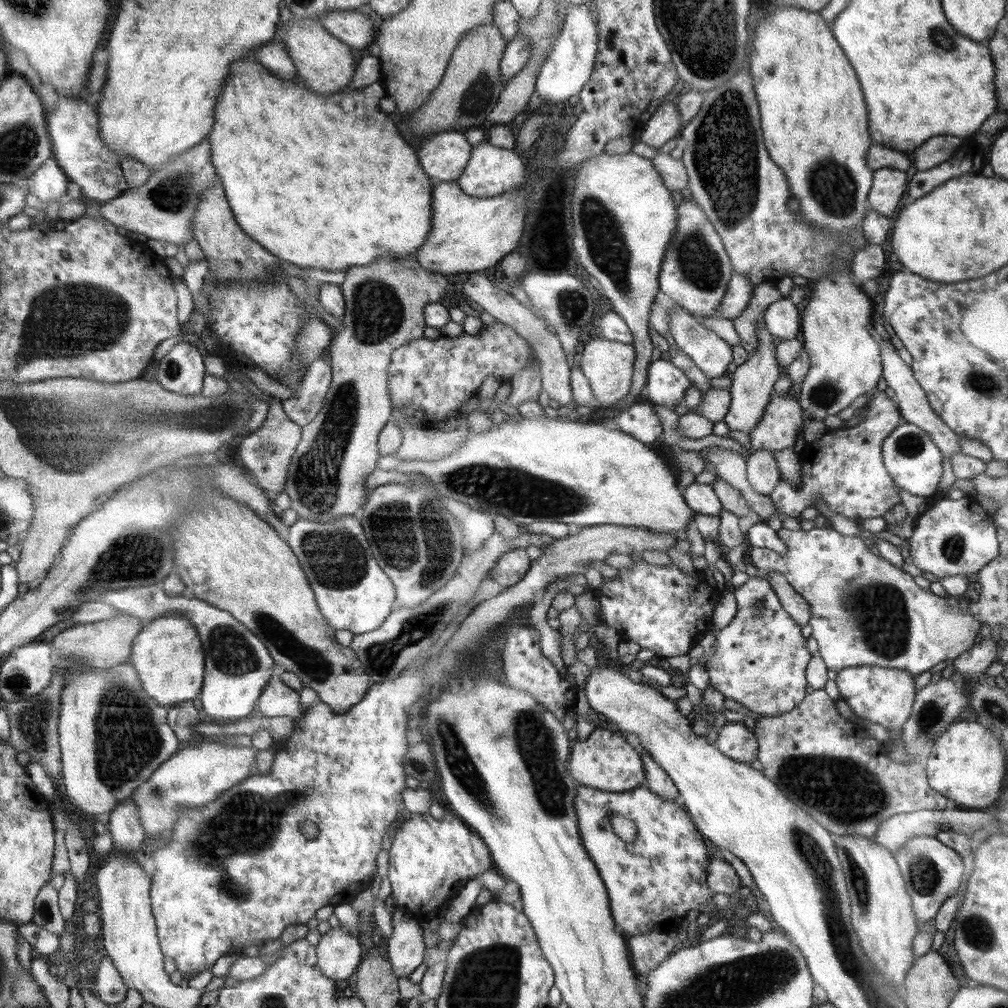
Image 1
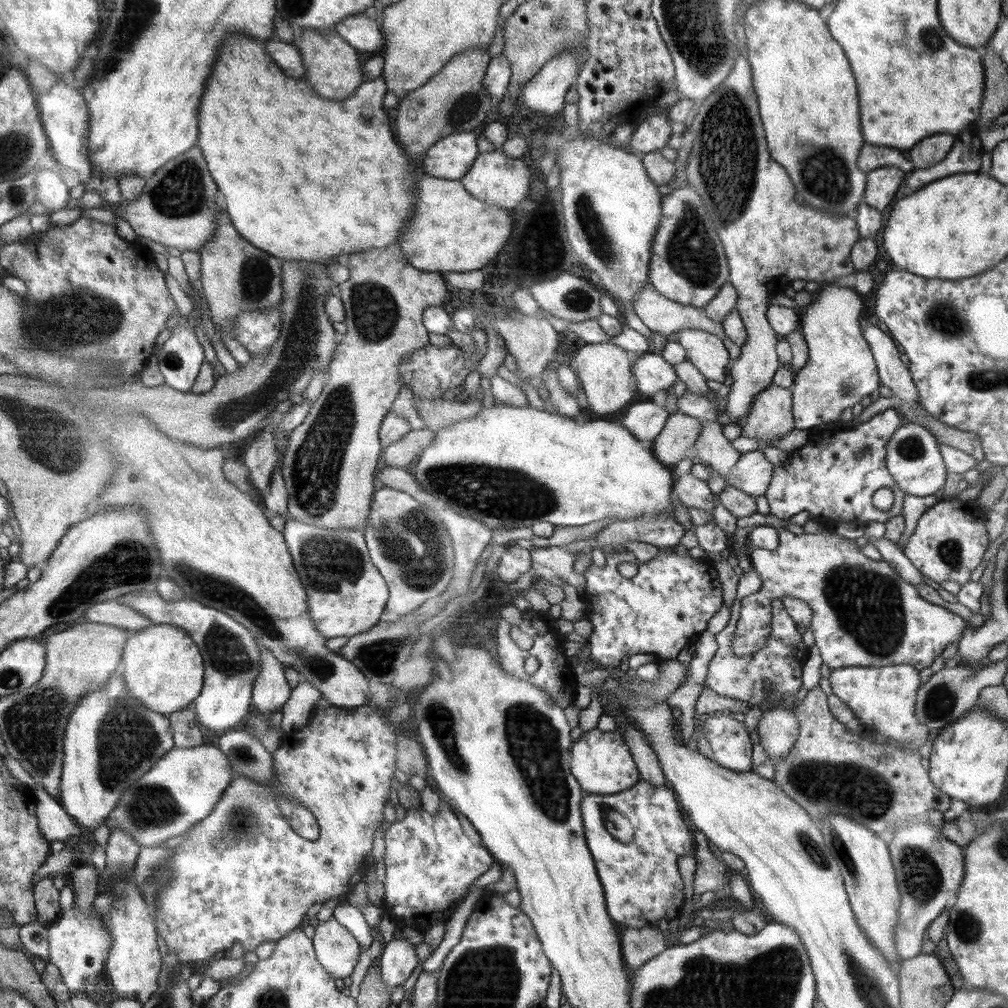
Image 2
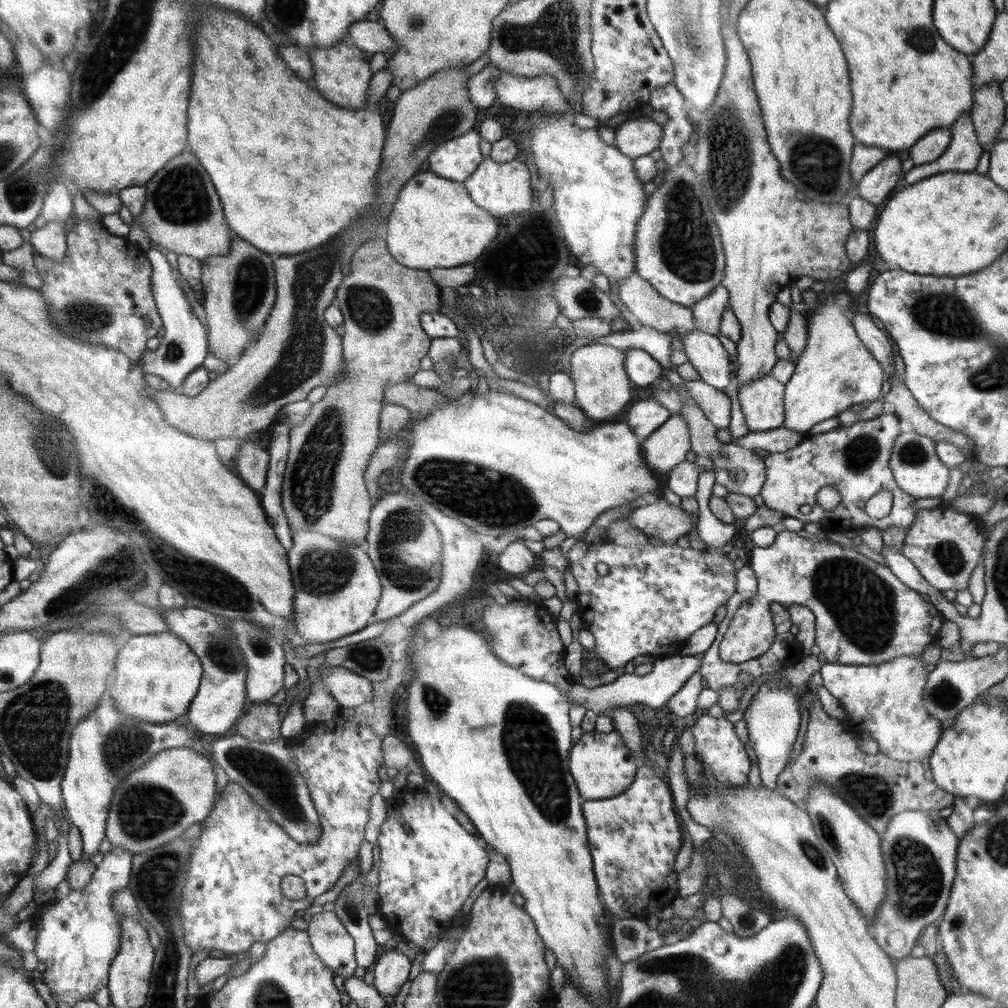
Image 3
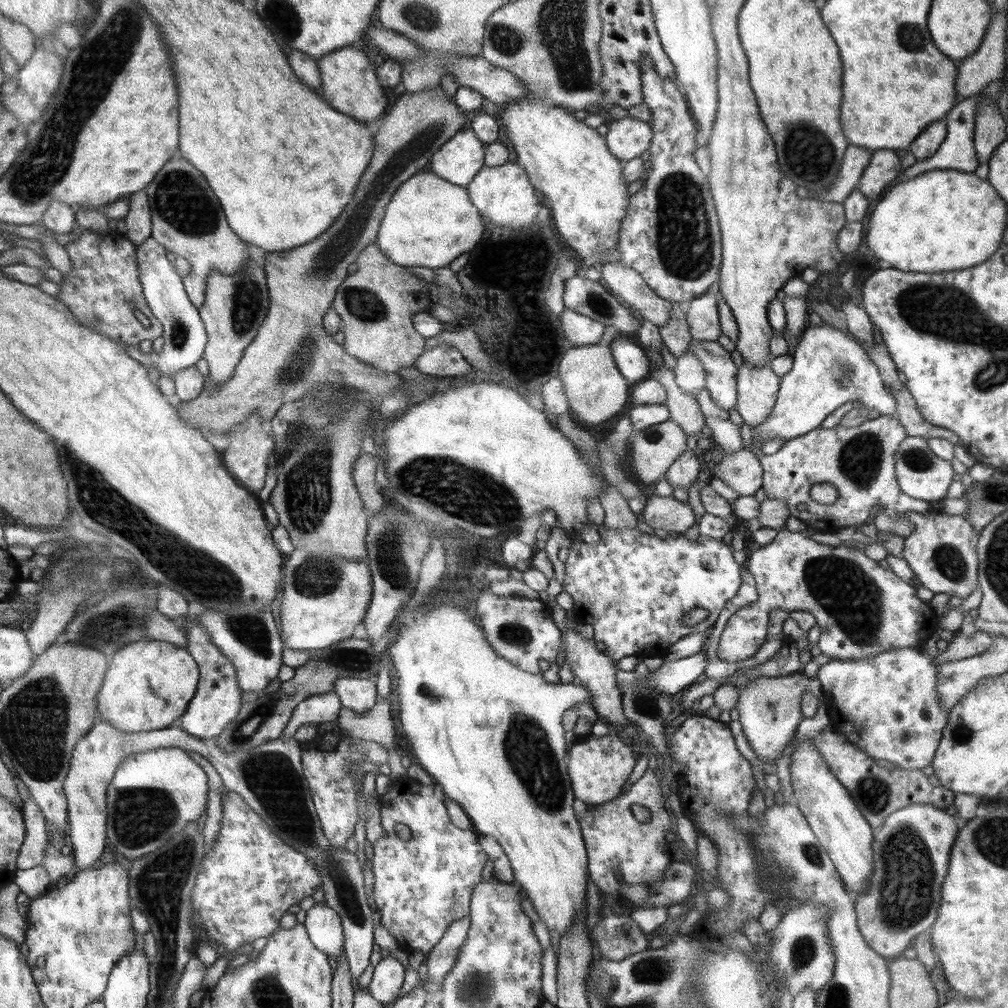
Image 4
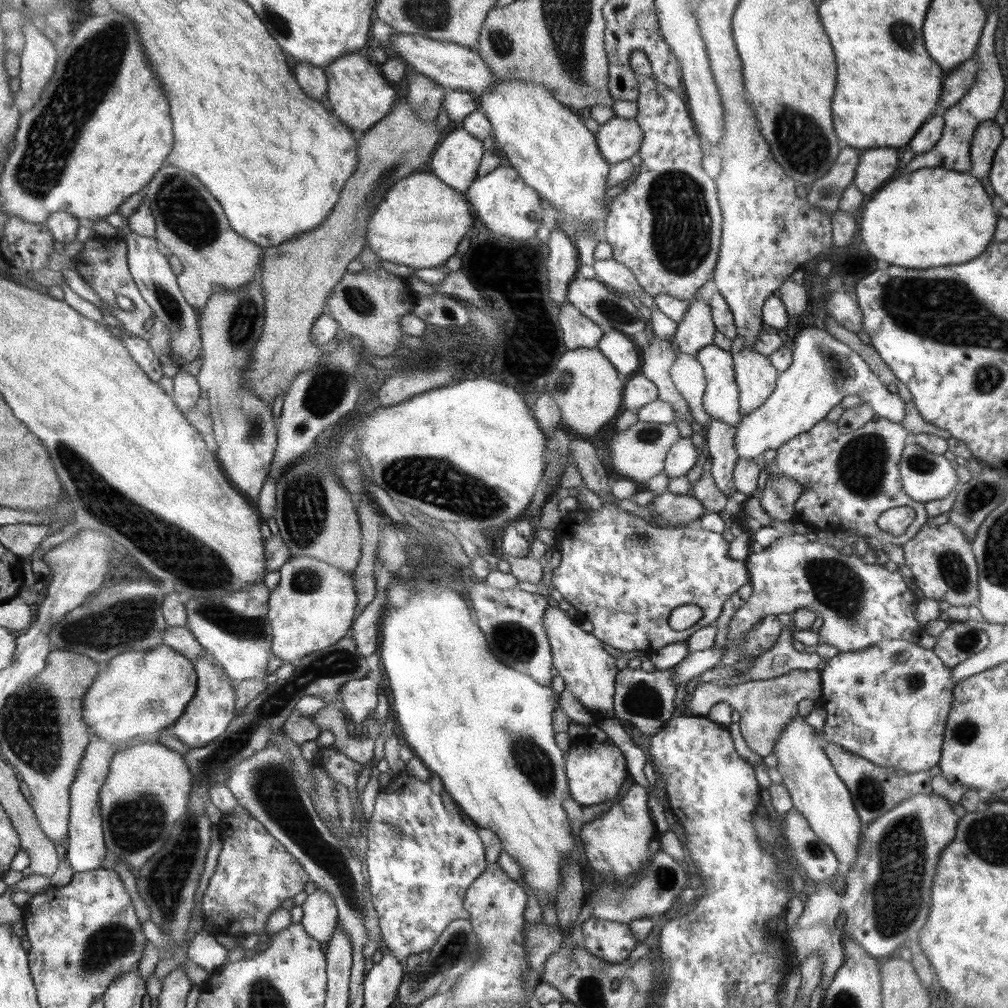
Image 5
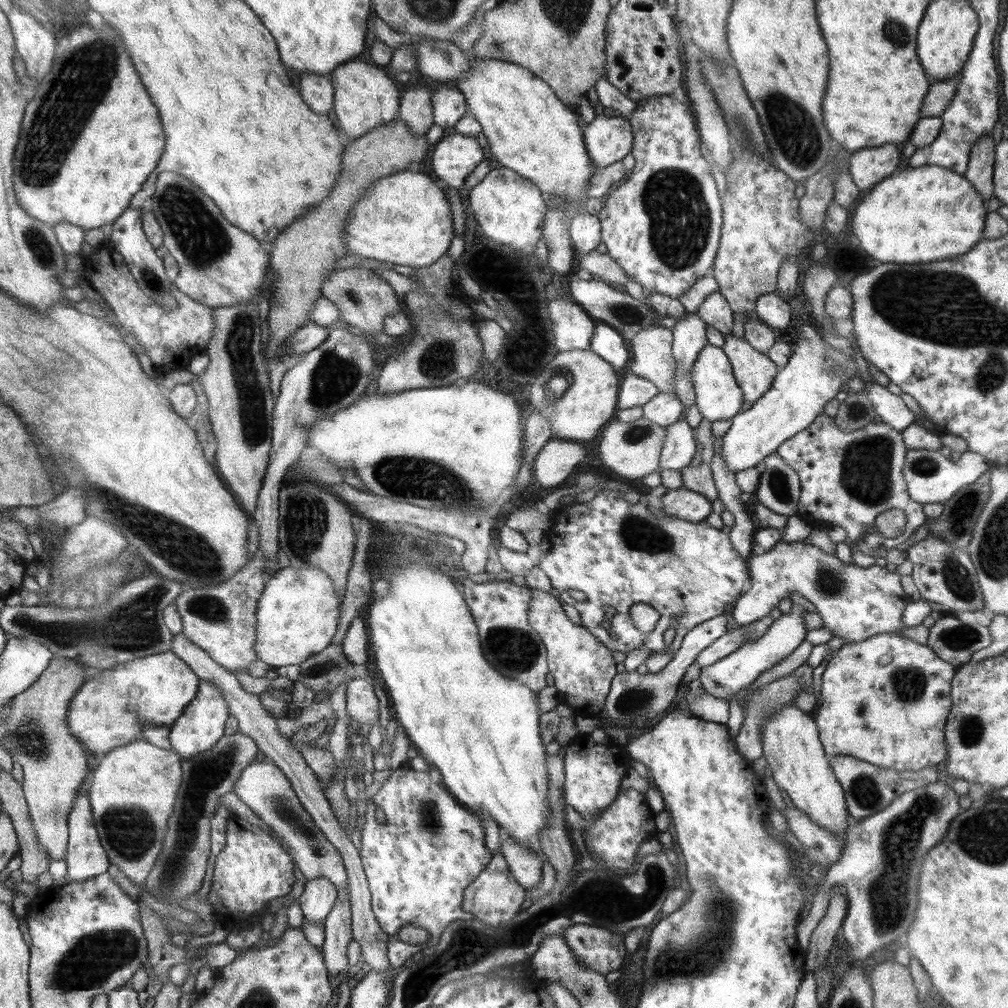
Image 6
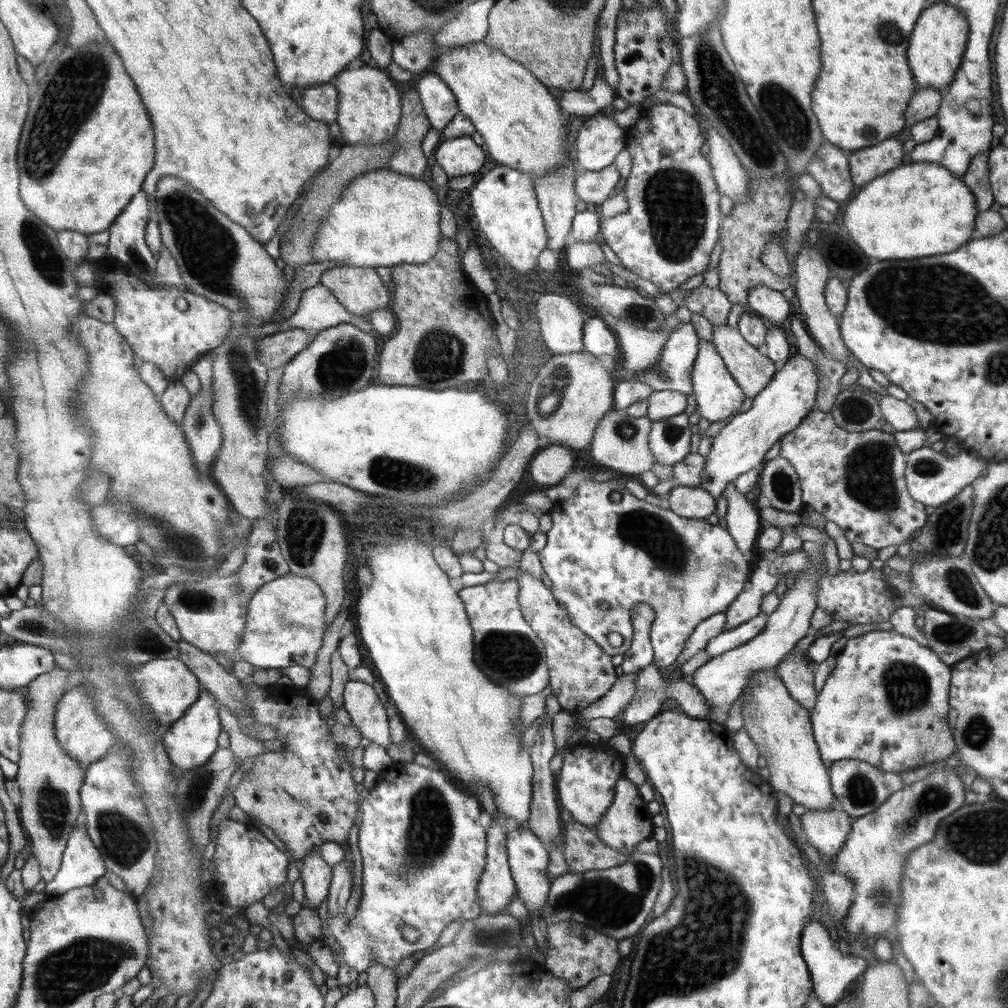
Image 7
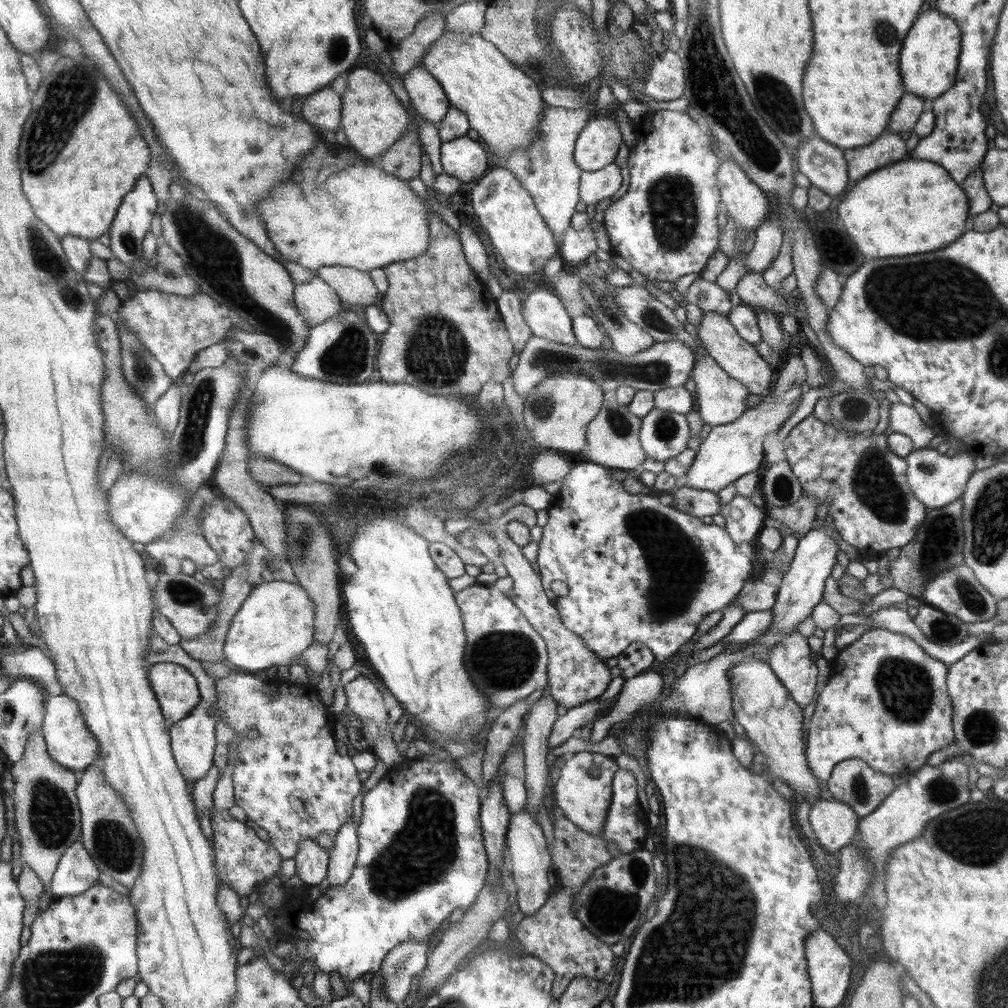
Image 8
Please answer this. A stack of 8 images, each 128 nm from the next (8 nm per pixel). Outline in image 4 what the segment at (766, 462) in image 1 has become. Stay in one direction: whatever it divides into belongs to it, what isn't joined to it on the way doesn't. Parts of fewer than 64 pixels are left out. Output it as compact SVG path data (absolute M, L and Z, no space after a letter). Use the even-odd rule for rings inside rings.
M750 449L717 455L712 465L713 477L720 478L740 497L755 495L763 484L763 468L758 454Z

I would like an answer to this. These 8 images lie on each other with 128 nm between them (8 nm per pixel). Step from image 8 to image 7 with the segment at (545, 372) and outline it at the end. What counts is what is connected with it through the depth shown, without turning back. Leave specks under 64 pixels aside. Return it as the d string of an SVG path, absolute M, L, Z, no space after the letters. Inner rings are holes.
M684 323L680 328L676 328L675 331L671 332L660 351L660 357L656 364L652 367L648 367L646 371L628 371L620 364L615 364L613 369L610 371L610 376L614 383L617 383L618 380L630 380L630 378L636 378L644 384L650 385L650 388L654 391L667 391L673 390L678 391L686 396L693 392L692 384L692 370L694 366L694 361L696 360L698 354L698 334L694 330L694 326L690 323Z

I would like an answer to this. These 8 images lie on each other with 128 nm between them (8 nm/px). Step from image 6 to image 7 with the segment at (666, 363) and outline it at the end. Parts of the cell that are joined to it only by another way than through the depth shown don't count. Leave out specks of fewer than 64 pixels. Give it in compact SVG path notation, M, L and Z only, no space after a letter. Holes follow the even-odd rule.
M611 317L612 331L617 337L622 364L628 371L646 371L656 364L660 351L668 339L666 332L656 332L638 328L622 319Z

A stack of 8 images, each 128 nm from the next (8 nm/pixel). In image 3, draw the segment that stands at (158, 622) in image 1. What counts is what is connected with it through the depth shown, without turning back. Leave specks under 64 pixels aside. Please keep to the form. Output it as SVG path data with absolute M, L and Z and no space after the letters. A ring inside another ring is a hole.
M170 632L134 635L119 646L116 680L108 692L116 708L130 720L164 724L186 714L200 686L203 668L190 646Z

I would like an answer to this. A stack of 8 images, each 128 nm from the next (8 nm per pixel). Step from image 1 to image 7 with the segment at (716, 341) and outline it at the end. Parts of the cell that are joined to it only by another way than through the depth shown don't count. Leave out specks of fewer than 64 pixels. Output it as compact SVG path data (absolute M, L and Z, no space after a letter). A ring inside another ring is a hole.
M698 337L698 354L692 370L692 384L697 412L710 423L720 422L728 416L734 416L739 412L742 402L747 397L740 386L736 384L734 377L728 372L716 346L700 337Z

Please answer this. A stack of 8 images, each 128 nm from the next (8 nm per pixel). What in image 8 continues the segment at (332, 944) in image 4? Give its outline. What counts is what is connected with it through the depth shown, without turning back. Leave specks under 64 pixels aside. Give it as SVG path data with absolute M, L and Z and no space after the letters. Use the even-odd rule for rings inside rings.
M300 840L293 859L296 861L296 874L303 880L306 888L311 889L324 882L330 858L327 849L315 840Z

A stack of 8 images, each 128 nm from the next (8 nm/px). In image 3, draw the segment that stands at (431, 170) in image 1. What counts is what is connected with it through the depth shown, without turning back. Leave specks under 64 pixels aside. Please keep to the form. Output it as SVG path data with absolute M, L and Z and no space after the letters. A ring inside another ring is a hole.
M470 129L465 135L442 143L427 158L430 171L439 177L464 182L486 157L480 150L481 136Z

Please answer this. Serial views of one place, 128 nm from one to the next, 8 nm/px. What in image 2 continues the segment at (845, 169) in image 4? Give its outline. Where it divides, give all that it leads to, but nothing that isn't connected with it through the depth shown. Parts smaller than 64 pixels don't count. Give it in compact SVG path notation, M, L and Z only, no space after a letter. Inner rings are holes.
M866 142L860 148L857 164L862 172L870 172L883 166L898 167L900 170L912 172L915 166L912 166L910 160L906 160L898 150L884 148L884 146L870 145Z

